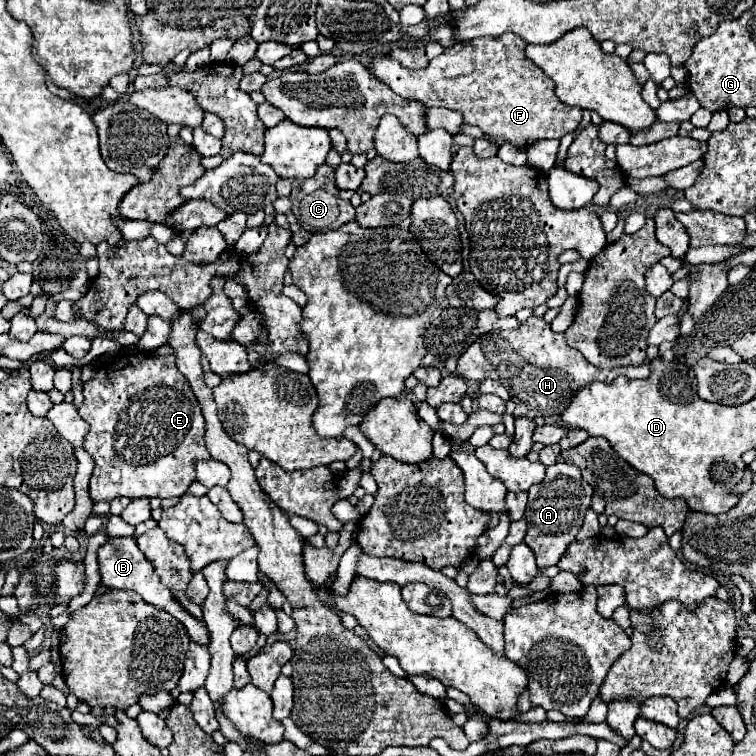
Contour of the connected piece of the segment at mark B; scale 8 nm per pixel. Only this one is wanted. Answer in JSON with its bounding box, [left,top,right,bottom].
[98,538,208,646]

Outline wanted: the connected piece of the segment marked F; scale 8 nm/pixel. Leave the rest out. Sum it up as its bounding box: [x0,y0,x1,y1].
[370,34,582,146]

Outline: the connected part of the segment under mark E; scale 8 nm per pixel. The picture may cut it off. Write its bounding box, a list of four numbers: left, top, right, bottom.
[78,352,210,502]

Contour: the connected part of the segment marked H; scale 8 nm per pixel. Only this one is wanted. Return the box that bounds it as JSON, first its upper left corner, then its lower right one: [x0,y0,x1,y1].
[458,316,650,424]

